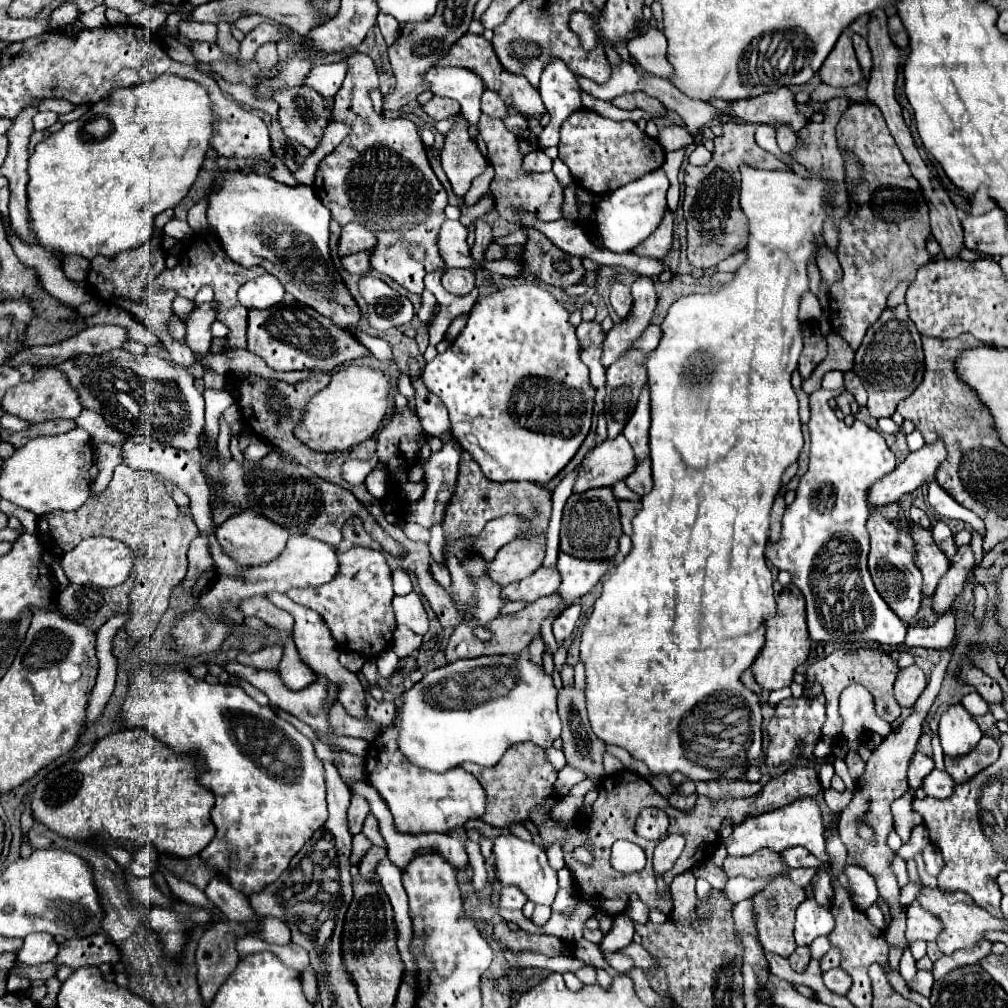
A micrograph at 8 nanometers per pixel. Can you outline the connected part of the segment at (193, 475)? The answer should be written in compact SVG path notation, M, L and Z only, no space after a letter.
M147 439L147 441L141 441L141 443L123 443L123 451L121 451L121 457L123 457L123 463L131 469L147 469L147 471L155 471L159 475L163 475L165 479L173 481L185 495L189 495L191 499L191 513L193 513L193 519L197 523L197 527L201 529L201 533L209 539L209 549L211 549L211 555L213 555L213 561L217 565L217 571L221 573L231 573L235 575L237 571L243 571L243 567L237 567L235 561L227 559L227 555L223 555L221 547L217 545L217 539L215 539L215 531L213 531L213 523L211 523L211 495L209 495L209 485L207 485L207 479L203 475L203 467L197 459L193 459L189 453L181 451L181 449L175 449L171 447L169 443L165 441L159 441L159 439Z

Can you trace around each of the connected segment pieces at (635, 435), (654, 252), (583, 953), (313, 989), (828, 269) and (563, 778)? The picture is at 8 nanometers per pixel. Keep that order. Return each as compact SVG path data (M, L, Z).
M647 387L641 391L637 409L633 417L629 419L629 423L625 425L623 435L631 443L637 463L649 457L649 391Z
M669 211L661 221L661 225L657 227L657 231L653 231L639 247L635 247L633 253L663 259L671 251L671 243L673 243L673 213Z
M584 938L579 939L576 942L575 956L578 959L583 960L586 964L592 964L596 968L603 969L609 973L612 977L621 975L619 971L616 971L611 966L606 965L606 961L599 951L597 944L587 941Z
M309 967L307 971L301 973L301 985L303 985L303 995L305 999L315 1005L317 1003L317 981L315 981L315 971Z
M821 247L819 251L819 257L817 257L817 265L819 265L819 271L821 271L821 277L831 285L835 281L841 279L841 265L837 261L837 255L829 249L829 247Z
M563 767L559 771L559 777L557 777L557 783L553 787L553 793L559 795L559 797L565 797L569 793L569 789L577 783L581 783L583 779L587 779L587 775L579 769L573 769L573 767Z

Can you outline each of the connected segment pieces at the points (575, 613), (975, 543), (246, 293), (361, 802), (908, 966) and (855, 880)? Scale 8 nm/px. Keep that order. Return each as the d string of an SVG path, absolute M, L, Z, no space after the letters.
M573 603L571 607L567 607L567 611L563 611L555 621L553 621L553 635L557 639L557 643L563 643L567 637L573 635L577 619L579 619L579 603Z
M972 531L972 541L971 541L971 548L974 552L975 555L975 565L973 567L973 569L970 571L971 572L971 577L974 578L974 568L977 567L978 565L980 565L980 563L982 562L983 559L983 538L979 535L979 533L977 533L976 531Z
M263 273L257 279L247 281L239 289L239 303L247 309L269 309L271 305L277 305L285 295L283 285L279 279L275 279L269 273Z
M353 793L351 795L351 805L349 805L349 829L351 829L353 835L357 835L361 831L363 821L365 821L365 817L369 813L371 811L369 811L367 799L361 797L361 795L357 795L357 793Z
M903 953L901 963L899 963L899 969L901 969L901 975L903 975L905 981L911 981L915 977L917 969L915 969L915 959L913 959L911 953Z
M848 866L845 868L845 873L847 874L848 880L851 881L855 907L859 907L861 911L865 911L879 897L877 885L875 885L873 877L865 869L858 866Z

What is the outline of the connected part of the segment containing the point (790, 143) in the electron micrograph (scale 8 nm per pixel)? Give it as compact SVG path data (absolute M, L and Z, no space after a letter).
M787 127L777 129L777 143L779 143L779 147L781 147L783 153L793 151L797 147L797 141L799 141L797 133L793 133L791 129L787 129Z

